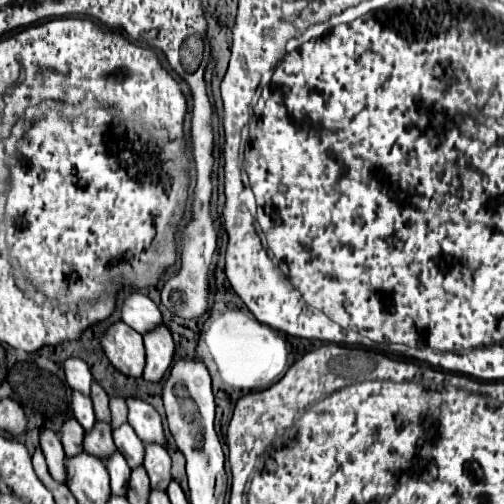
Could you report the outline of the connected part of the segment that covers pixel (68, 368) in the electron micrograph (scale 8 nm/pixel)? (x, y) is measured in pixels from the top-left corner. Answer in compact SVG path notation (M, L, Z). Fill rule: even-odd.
M69 358L65 362L65 374L67 374L67 384L73 390L83 392L83 396L89 396L91 394L93 376L89 372L89 366L81 358Z

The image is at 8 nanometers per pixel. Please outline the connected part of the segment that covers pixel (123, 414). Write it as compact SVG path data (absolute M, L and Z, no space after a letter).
M111 398L111 416L111 426L121 426L123 422L127 422L127 404L123 398Z

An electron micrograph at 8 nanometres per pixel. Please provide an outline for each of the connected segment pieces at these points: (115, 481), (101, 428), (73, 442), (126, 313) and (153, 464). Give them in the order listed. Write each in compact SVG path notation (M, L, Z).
M115 452L109 458L107 470L111 474L111 492L125 496L127 494L127 474L131 474L131 468L127 466L125 458L121 456L121 452Z
M97 422L95 428L85 434L85 452L107 462L107 454L111 454L111 450L117 450L111 438L111 426Z
M71 418L69 422L63 424L61 442L63 442L67 458L73 458L75 454L83 452L83 428L79 426L79 422L75 418Z
M131 292L121 306L121 316L127 326L137 330L139 334L147 334L159 326L163 326L163 314L157 304L141 292Z
M145 444L145 462L143 462L151 486L159 486L159 490L167 490L167 482L171 482L171 456L159 444Z

